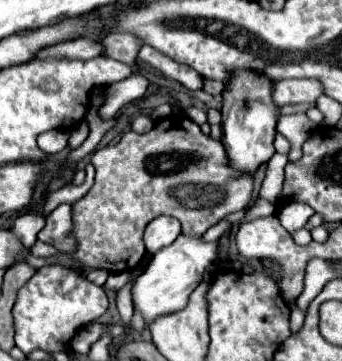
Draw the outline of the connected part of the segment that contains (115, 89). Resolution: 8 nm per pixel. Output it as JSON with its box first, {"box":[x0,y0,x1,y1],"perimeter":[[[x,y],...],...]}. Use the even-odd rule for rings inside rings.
{"box":[98,74,148,120],"perimeter":[[[132,74],[130,78],[118,82],[118,84],[112,84],[112,92],[106,100],[106,104],[98,110],[100,118],[102,120],[114,120],[116,114],[126,106],[126,104],[132,104],[136,100],[140,100],[140,96],[146,94],[146,88],[148,88],[148,78],[140,76],[140,74]]]}

